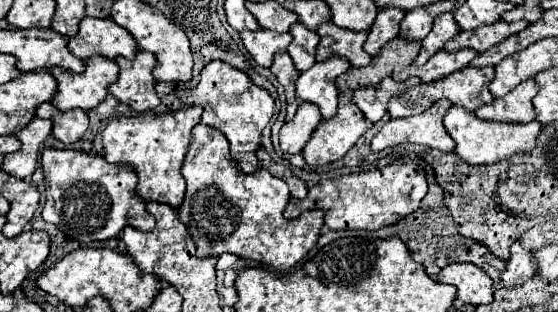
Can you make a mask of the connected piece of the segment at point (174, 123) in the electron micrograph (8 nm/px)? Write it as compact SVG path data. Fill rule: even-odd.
M188 107L166 115L142 113L138 117L112 119L102 131L104 157L110 163L130 165L134 169L134 173L138 175L136 193L144 201L158 201L178 209L186 189L180 167L192 141L192 127L200 123L200 117L202 117L202 107Z

